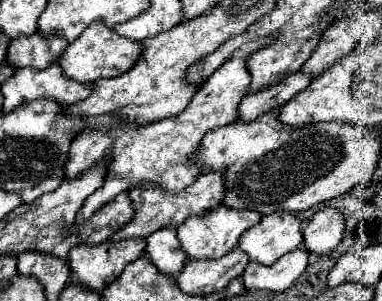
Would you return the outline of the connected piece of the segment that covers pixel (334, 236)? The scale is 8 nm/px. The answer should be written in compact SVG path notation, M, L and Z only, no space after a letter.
M323 207L319 209L313 219L303 229L305 247L313 255L325 255L337 247L337 243L343 239L345 231L345 217L335 207Z

